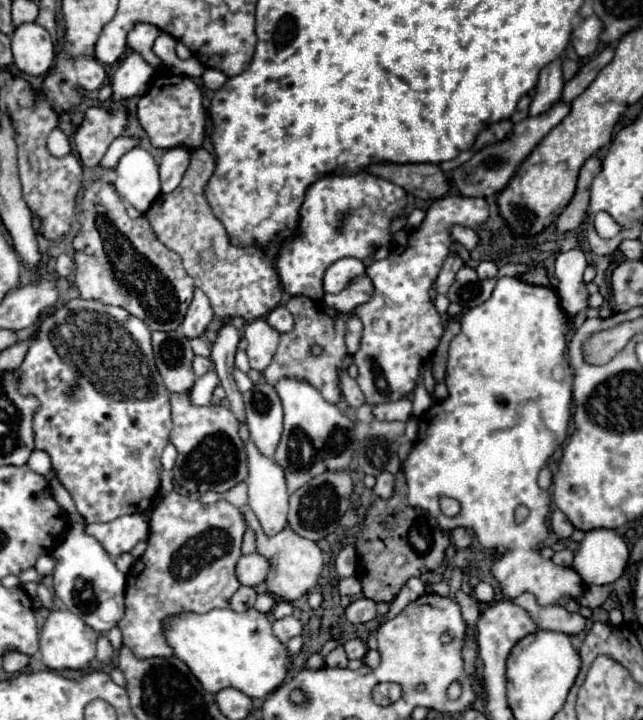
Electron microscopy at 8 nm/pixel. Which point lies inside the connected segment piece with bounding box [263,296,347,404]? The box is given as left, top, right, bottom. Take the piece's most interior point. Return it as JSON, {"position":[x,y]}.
{"position":[315,323]}

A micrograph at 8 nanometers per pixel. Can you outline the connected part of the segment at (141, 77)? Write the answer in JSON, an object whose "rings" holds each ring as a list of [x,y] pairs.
{"rings":[[[137,52],[127,54],[111,80],[113,98],[125,100],[131,96],[143,96],[149,90],[153,72],[155,72],[155,68],[151,64],[147,64],[141,54],[137,54]]]}

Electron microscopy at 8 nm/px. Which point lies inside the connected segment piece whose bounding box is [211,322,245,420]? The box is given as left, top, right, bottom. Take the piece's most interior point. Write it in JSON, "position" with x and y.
{"position":[223,351]}

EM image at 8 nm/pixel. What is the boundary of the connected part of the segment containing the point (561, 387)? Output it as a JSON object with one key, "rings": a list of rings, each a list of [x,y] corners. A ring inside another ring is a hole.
{"rings":[[[499,278],[491,298],[467,310],[459,322],[461,332],[449,346],[445,378],[449,396],[433,404],[419,418],[417,444],[403,462],[409,504],[427,510],[437,518],[443,530],[463,526],[477,536],[481,546],[503,548],[503,552],[507,552],[507,562],[493,562],[491,574],[499,582],[505,598],[511,600],[529,592],[541,606],[559,604],[565,596],[579,598],[585,590],[581,576],[573,568],[559,566],[539,554],[539,544],[549,536],[547,514],[551,512],[551,500],[549,492],[539,488],[537,474],[555,448],[565,442],[573,404],[573,368],[569,368],[565,360],[567,342],[563,334],[567,316],[553,288],[531,286],[519,278]],[[439,496],[455,498],[461,504],[461,512],[453,518],[441,514]],[[521,504],[529,508],[529,516],[517,524],[515,508]]]}

